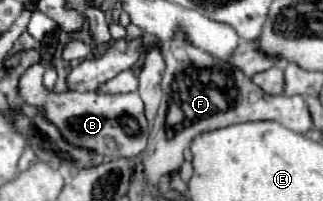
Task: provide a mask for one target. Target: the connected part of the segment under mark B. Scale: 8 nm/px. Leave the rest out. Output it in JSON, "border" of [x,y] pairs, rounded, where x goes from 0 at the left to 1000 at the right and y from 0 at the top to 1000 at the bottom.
{"border":[[[105,318],[62,398],[62,488],[93,517],[136,537],[149,607],[161,607],[192,687],[235,726],[291,756],[310,786],[402,786],[427,776],[458,706],[464,617],[446,577],[446,507],[427,458],[396,468],[303,468],[303,458],[192,458],[167,468],[130,418],[136,328]]]}

